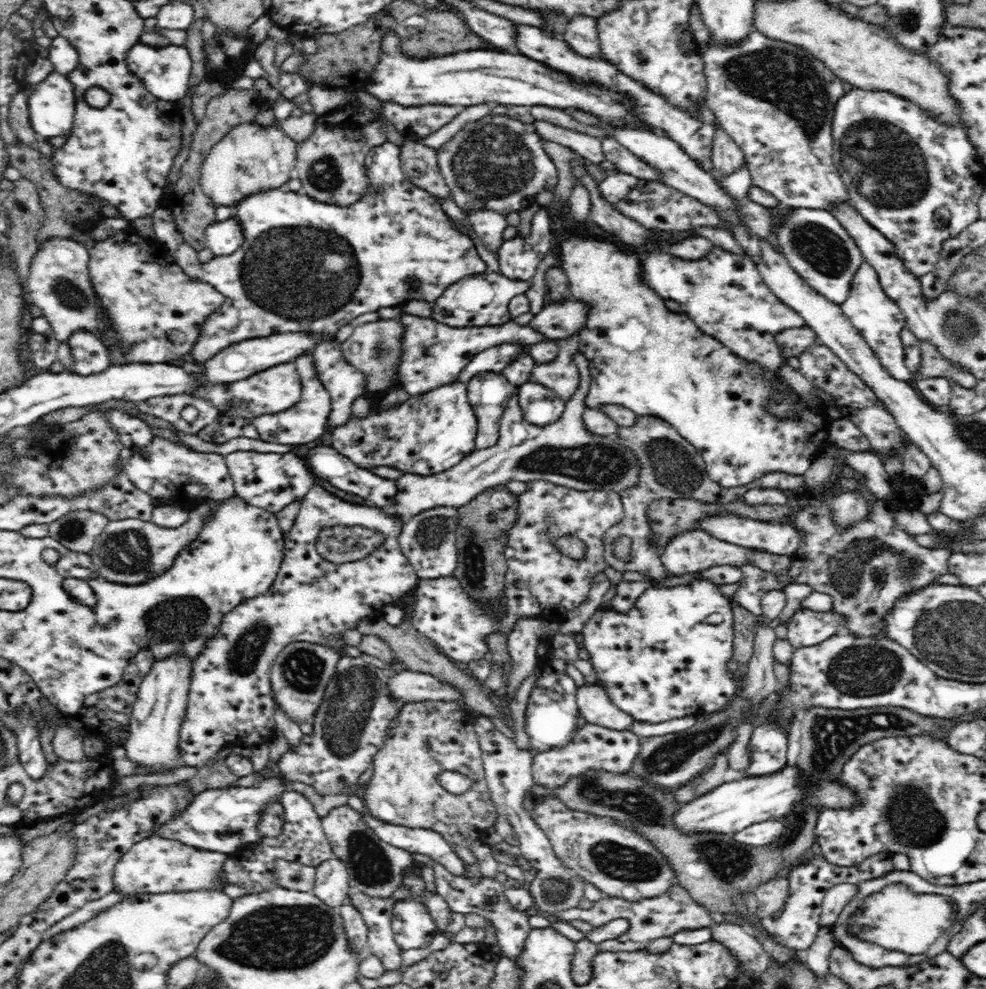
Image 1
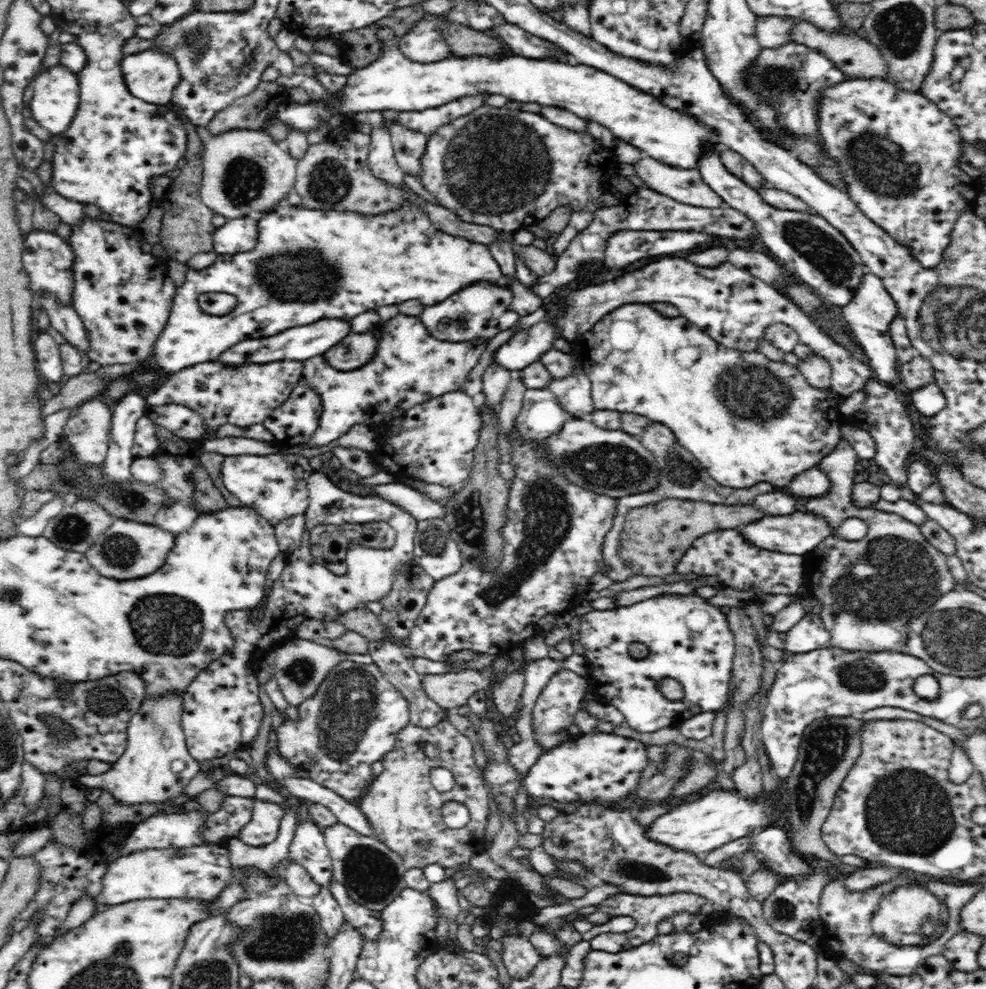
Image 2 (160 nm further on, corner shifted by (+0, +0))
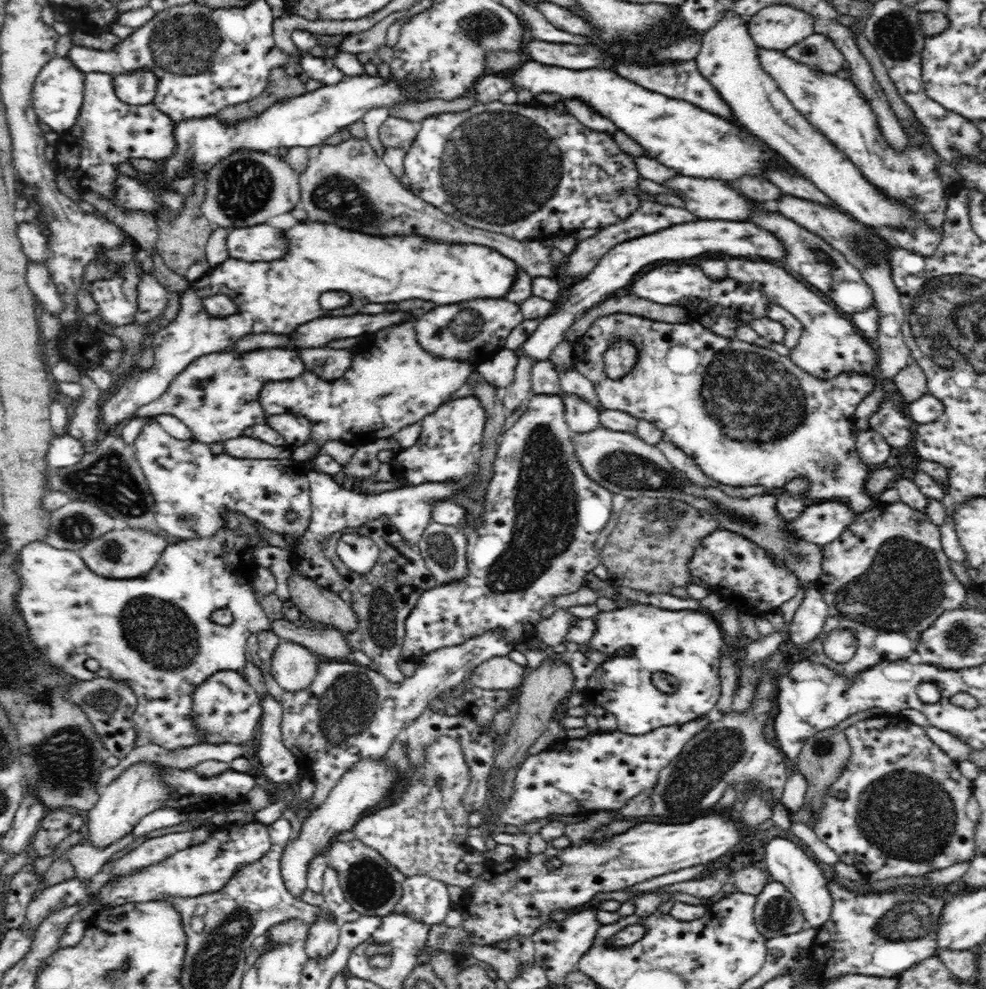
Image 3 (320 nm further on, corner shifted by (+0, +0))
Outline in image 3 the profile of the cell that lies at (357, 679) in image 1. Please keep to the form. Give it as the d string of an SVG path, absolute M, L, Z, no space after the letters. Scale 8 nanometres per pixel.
M492 628L469 639L457 647L445 647L426 654L422 660L417 660L415 674L402 682L390 682L374 667L365 667L359 664L347 663L342 660L323 659L318 662L318 674L314 680L302 690L284 690L280 698L283 708L281 718L282 743L296 757L299 768L305 770L315 783L314 794L307 800L308 809L313 811L318 808L340 776L356 764L360 758L380 758L385 756L388 748L396 736L402 736L404 728L415 721L427 708L426 704L436 698L438 694L448 693L463 683L464 674L470 668L474 669L479 664L498 656L506 656L518 646L508 641L501 628Z

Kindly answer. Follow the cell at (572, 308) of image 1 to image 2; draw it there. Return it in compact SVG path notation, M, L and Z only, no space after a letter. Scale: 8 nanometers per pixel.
M682 256L662 257L640 270L628 272L599 285L572 291L567 296L563 315L557 320L562 336L570 342L584 339L590 328L605 314L624 304L667 302L679 308L682 317L701 328L716 342L742 352L756 351L766 326L778 322L791 326L798 333L800 343L808 345L832 365L832 391L844 397L863 390L874 378L872 368L865 360L851 354L846 347L822 333L798 305L748 271L738 269L730 263L713 269L699 267L680 258Z

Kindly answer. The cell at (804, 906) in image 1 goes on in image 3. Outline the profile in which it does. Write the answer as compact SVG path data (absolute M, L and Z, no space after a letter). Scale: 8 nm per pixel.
M770 882L756 894L754 925L766 938L800 932L809 925L804 921L797 900L780 882Z

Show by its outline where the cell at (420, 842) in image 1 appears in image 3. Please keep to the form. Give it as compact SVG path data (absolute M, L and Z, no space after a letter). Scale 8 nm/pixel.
M265 692L260 696L260 707L262 718L257 754L264 774L274 782L292 782L300 768L296 757L282 743L282 705L270 693Z

